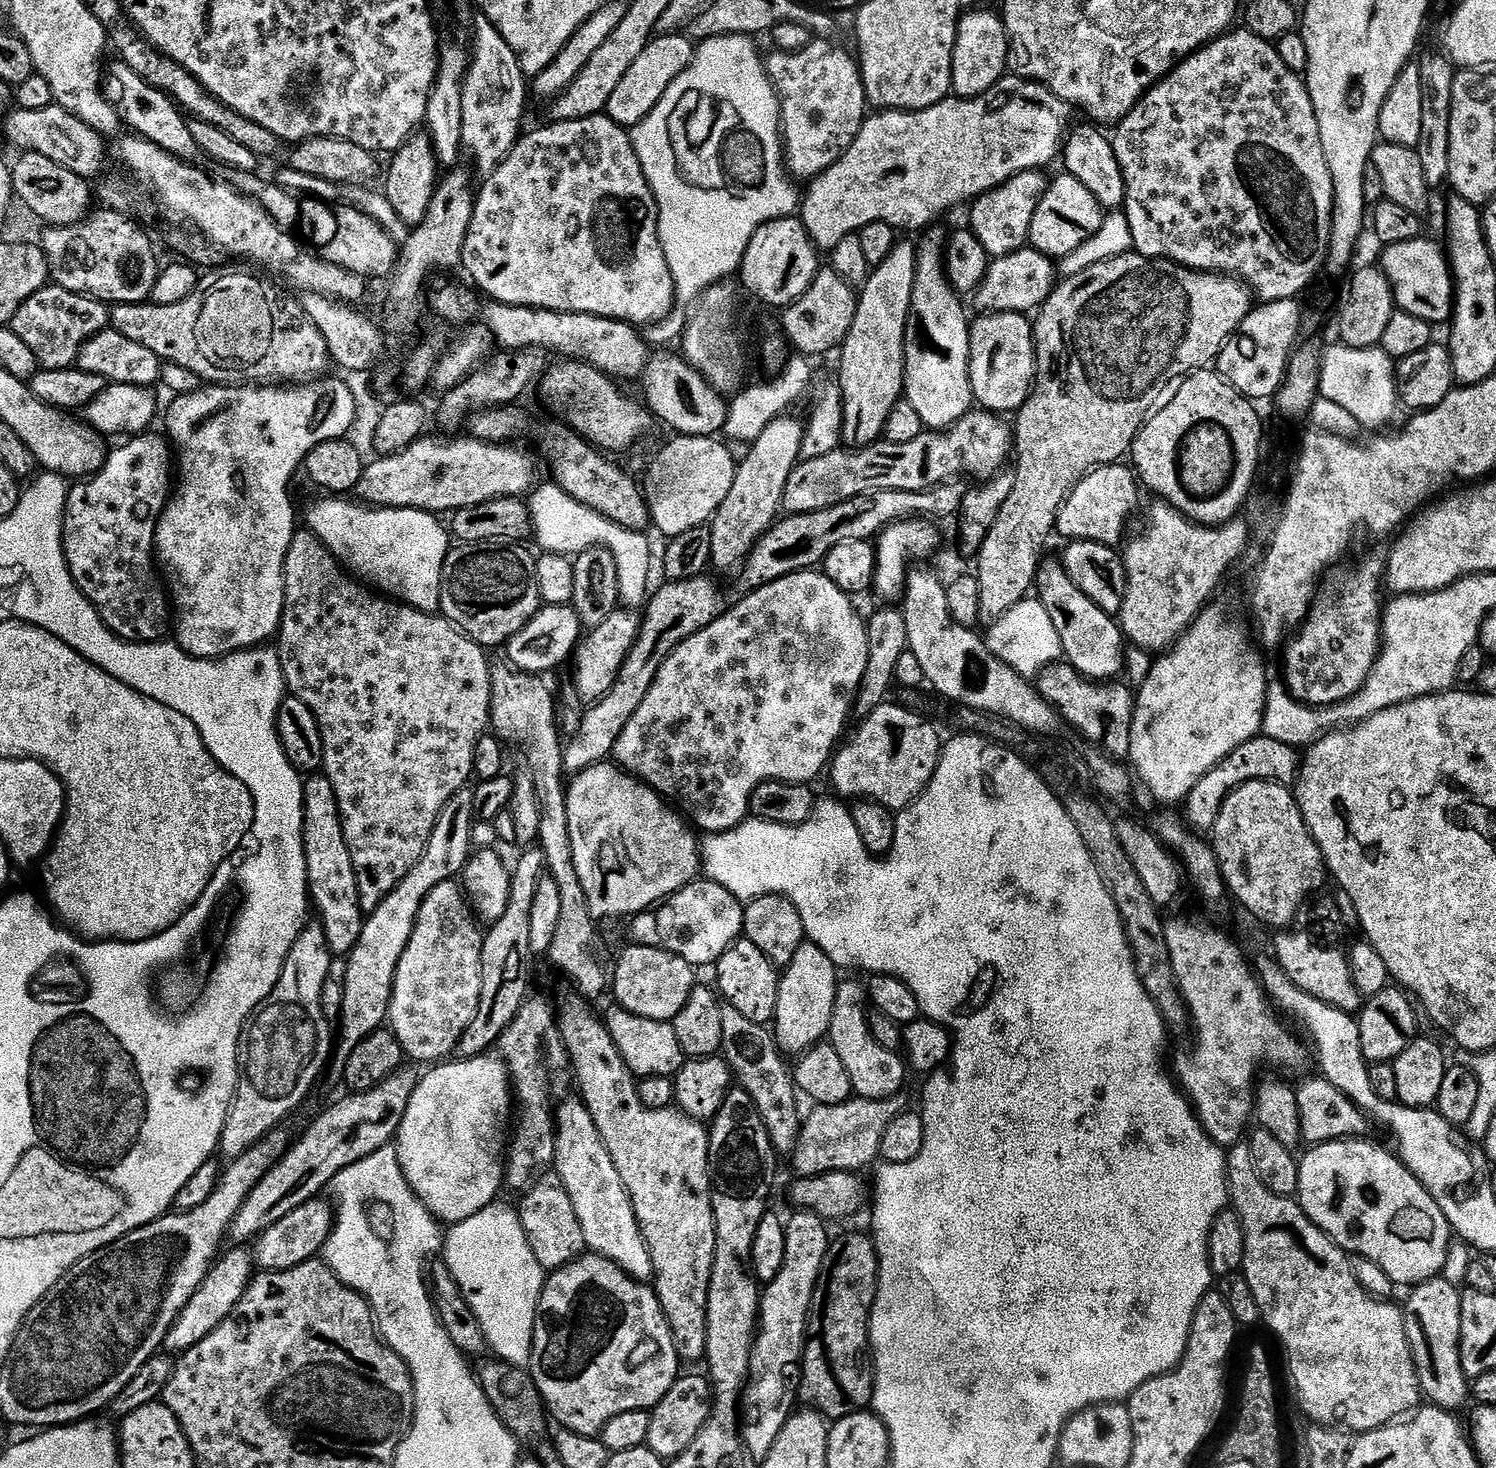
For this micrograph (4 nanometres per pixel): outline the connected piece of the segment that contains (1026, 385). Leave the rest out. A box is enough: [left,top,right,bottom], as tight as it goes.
[968,312,1036,414]

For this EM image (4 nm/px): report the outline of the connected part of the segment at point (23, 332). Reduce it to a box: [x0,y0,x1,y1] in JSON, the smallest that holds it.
[10,286,109,370]

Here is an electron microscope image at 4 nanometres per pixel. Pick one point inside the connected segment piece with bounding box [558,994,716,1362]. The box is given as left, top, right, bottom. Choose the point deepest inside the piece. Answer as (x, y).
(661, 1155)

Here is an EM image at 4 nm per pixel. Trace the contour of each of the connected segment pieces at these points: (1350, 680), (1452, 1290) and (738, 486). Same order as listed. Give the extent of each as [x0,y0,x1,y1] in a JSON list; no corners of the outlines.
[[1282,556,1386,708],[1402,1278,1470,1413],[710,414,803,569]]

